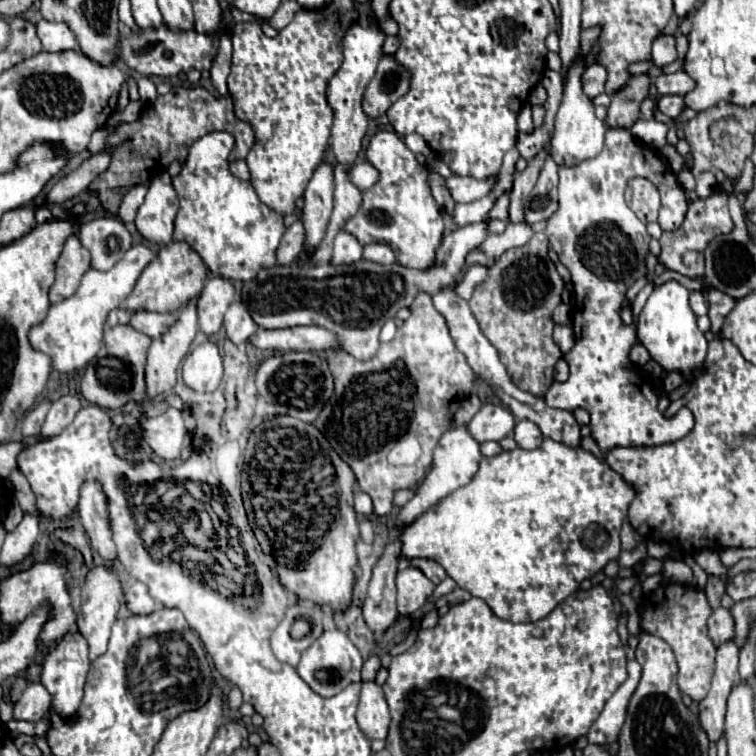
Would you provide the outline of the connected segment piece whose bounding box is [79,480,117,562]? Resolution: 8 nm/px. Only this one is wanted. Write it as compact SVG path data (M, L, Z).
M93 480L81 486L81 500L79 500L79 520L89 534L91 546L105 562L113 562L117 558L115 542L111 538L109 526L109 512L107 500L101 492L101 486Z

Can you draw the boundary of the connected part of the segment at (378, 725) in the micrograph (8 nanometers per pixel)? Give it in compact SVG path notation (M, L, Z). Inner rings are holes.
M363 682L357 708L357 724L369 740L385 740L391 724L391 714L383 698L383 688L375 682Z

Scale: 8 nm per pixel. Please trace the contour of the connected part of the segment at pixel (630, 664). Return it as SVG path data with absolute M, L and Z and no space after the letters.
M627 660L627 680L617 688L617 692L607 700L603 712L589 728L589 742L591 744L611 744L617 740L623 720L627 716L627 704L639 684L639 662Z

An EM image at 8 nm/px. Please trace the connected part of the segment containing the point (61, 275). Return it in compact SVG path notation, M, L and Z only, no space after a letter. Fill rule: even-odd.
M77 236L67 238L63 254L55 268L55 282L51 286L51 304L69 298L77 290L83 274L89 268L91 268L91 258L87 248L81 246Z

